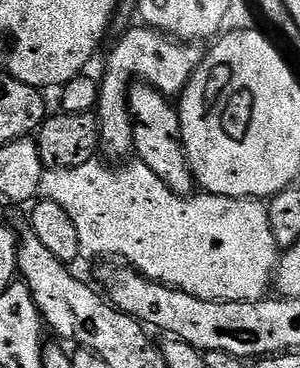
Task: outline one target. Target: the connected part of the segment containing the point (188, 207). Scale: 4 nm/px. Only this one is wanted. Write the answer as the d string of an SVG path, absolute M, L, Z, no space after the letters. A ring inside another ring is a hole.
M139 160L116 165L100 161L65 170L45 169L40 185L39 197L59 204L66 216L74 220L80 253L85 259L108 258L111 254L125 258L131 269L150 280L207 302L258 302L269 293L276 273L278 247L274 232L270 232L268 208L263 201L203 192L195 196L175 194Z

